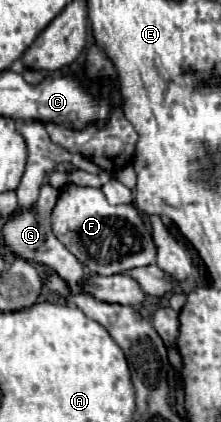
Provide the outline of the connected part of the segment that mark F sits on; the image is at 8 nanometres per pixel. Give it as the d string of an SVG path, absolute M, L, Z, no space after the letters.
M67 183L61 187L59 199L51 211L51 229L55 237L97 275L125 273L155 261L157 247L149 227L143 223L133 205L109 205L103 191L95 187L79 187Z

